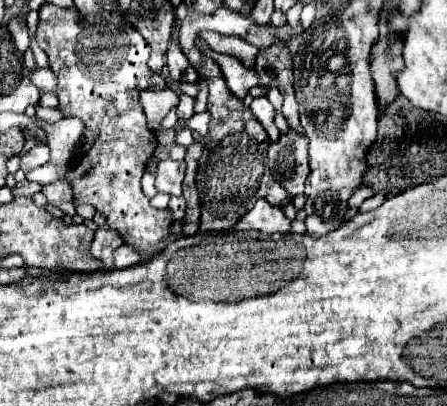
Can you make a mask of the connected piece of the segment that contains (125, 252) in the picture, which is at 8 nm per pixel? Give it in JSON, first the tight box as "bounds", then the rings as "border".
{"bounds":[114,245,140,269],"border":[[[122,245],[114,253],[114,267],[116,269],[128,269],[132,265],[140,263],[140,255],[134,249],[128,249],[128,245]]]}

